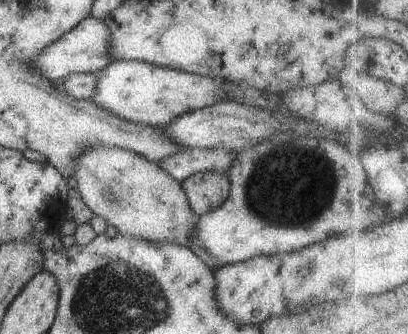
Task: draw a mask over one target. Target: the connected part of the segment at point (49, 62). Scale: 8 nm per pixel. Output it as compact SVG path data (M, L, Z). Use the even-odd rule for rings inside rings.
M87 17L82 20L71 32L67 32L47 48L43 48L31 64L51 81L57 78L67 78L75 73L101 72L105 66L109 66L115 58L111 58L111 34L103 20L95 17Z

